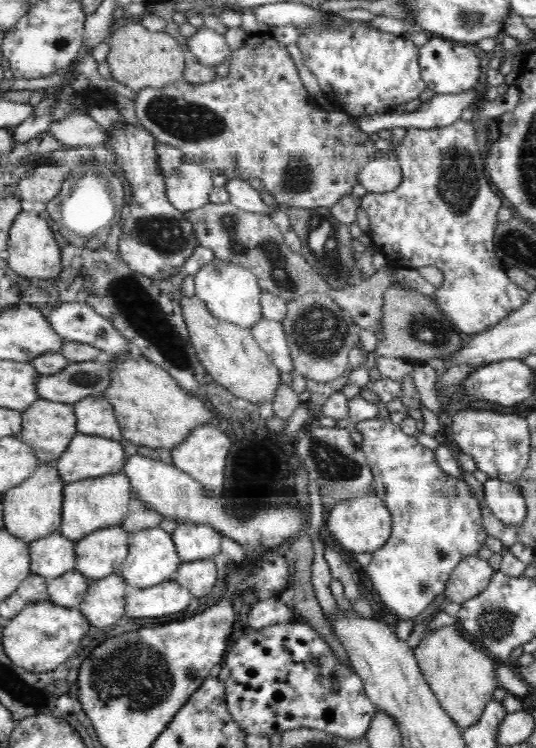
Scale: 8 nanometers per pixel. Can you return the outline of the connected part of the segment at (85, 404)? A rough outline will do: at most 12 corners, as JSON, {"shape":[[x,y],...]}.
{"shape":[[105,396],[72,404],[78,433],[120,441],[121,428]]}

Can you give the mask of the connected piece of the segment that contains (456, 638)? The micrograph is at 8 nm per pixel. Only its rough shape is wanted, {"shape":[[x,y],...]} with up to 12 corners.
{"shape":[[455,626],[413,653],[458,728],[478,722],[498,689],[494,659]]}

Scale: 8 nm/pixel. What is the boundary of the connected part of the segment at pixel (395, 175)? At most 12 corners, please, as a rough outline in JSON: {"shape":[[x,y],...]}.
{"shape":[[378,151],[359,179],[367,192],[391,191],[402,182],[401,162]]}

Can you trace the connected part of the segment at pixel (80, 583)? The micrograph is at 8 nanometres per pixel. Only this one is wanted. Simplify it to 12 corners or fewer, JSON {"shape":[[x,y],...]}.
{"shape":[[78,570],[48,581],[49,600],[78,606],[91,581]]}

